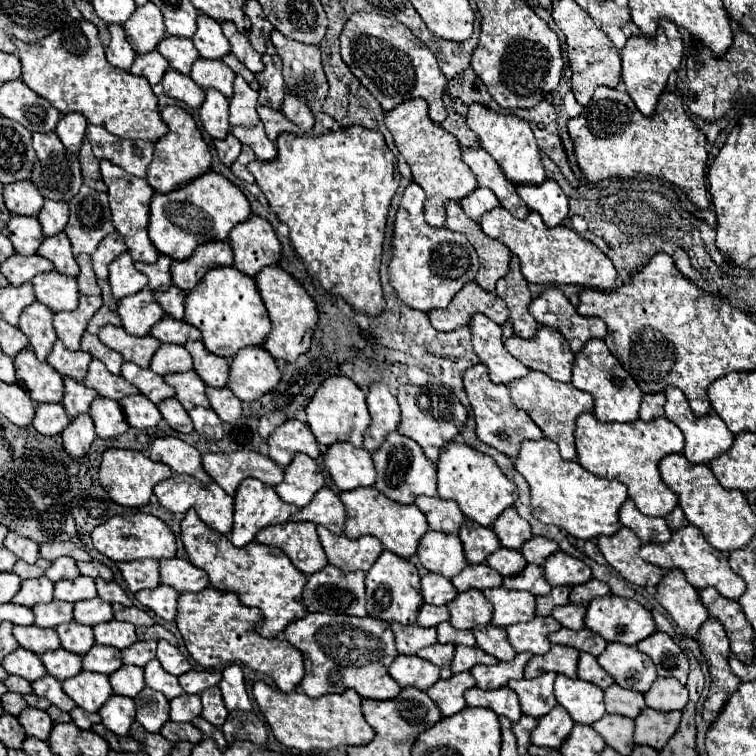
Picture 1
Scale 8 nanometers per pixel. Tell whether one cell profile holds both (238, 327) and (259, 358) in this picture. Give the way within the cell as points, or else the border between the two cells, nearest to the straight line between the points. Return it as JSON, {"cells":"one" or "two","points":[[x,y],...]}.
{"cells":"two","points":[[230,359],[233,359],[236,356],[236,353],[239,353],[242,349],[245,349],[246,347],[253,347],[256,345],[262,346]]}

